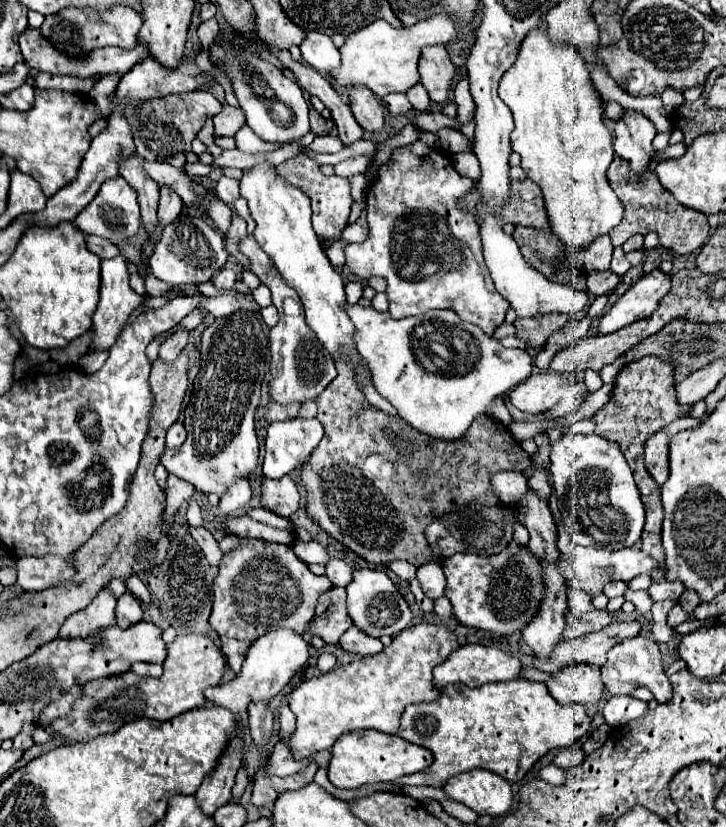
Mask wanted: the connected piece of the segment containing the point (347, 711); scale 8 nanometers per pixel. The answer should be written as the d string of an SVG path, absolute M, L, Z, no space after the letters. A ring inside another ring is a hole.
M422 622L422 624L416 624L416 626L406 628L404 632L396 634L392 638L392 644L388 648L384 648L380 654L362 658L358 662L352 662L348 666L336 668L332 672L326 672L326 674L320 674L316 678L302 682L288 696L288 706L296 716L296 728L288 738L290 752L298 760L310 758L320 750L330 750L342 734L356 732L362 728L372 728L378 732L396 734L398 732L398 720L400 720L400 716L408 704L434 702L438 698L440 690L436 690L432 684L432 670L434 670L434 666L442 664L450 656L450 652L456 648L458 648L456 636L448 628Z

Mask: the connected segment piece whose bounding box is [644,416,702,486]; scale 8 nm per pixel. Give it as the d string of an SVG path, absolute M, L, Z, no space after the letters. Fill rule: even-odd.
M690 416L678 418L646 440L644 464L646 464L648 474L656 480L658 486L662 486L668 480L668 444L670 444L670 438L680 430L696 428L700 422L702 420L696 420L696 418L690 418Z

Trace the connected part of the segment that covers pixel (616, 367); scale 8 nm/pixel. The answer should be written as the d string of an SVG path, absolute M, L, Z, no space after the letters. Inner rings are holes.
M620 356L620 358L616 358L616 362L612 362L612 364L608 364L608 366L604 366L602 370L600 370L600 378L604 380L604 384L612 384L614 380L616 380L616 374L620 372L620 368L626 364L628 360L624 358L624 356Z

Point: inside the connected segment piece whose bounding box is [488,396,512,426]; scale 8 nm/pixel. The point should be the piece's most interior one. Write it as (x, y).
(499, 411)

